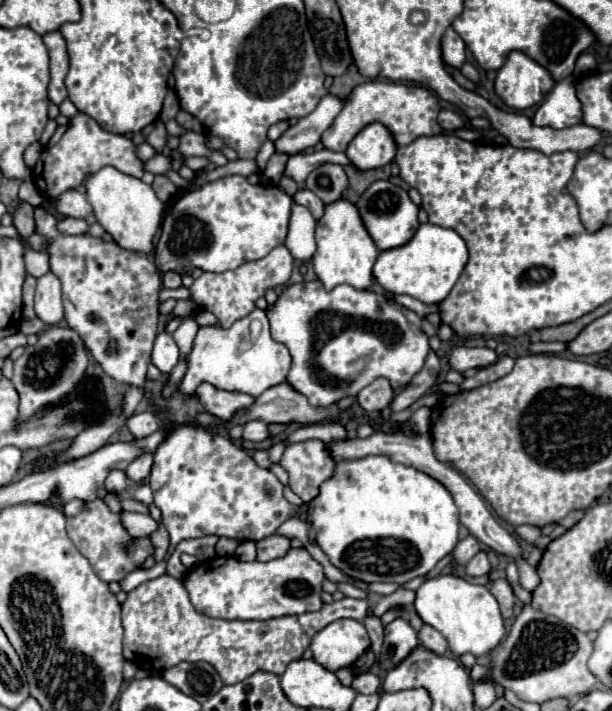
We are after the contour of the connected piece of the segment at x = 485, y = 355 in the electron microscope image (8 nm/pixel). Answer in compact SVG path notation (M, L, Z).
M457 346L451 352L451 368L457 372L465 372L469 368L485 368L491 366L493 362L497 362L497 354L491 348L465 348L465 346Z

